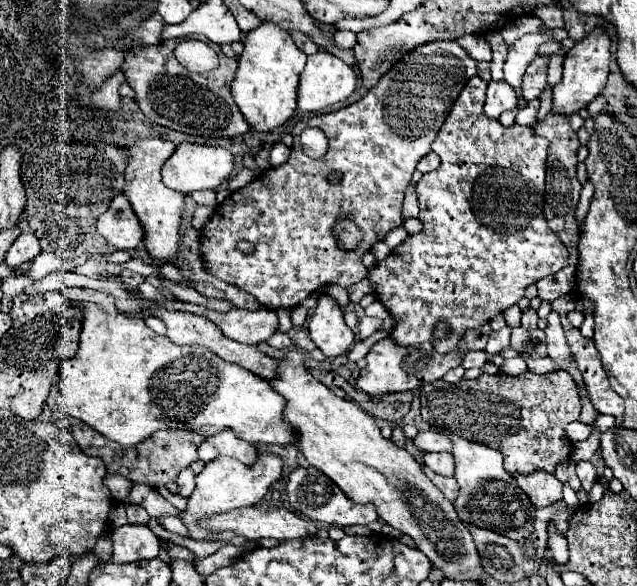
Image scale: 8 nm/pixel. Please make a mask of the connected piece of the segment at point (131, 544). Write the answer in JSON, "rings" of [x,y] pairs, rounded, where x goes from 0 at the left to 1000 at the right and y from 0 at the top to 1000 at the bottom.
{"rings":[[[196,894],[177,904],[177,952],[181,962],[203,962],[250,945],[253,922],[231,898]]]}

